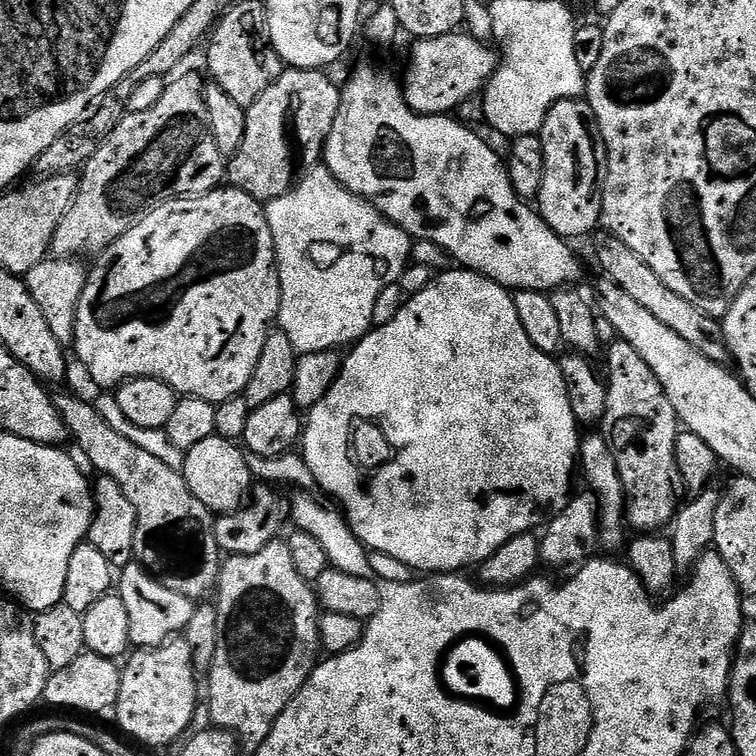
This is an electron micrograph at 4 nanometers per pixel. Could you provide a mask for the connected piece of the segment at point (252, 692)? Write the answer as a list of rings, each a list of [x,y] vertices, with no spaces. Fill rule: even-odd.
[[[287,543],[267,544],[258,554],[228,556],[220,565],[220,578],[214,589],[218,614],[218,650],[212,669],[206,673],[208,697],[213,725],[225,728],[236,737],[245,753],[254,754],[270,738],[274,722],[286,706],[302,690],[322,656],[320,646],[321,609],[313,585],[294,570]]]

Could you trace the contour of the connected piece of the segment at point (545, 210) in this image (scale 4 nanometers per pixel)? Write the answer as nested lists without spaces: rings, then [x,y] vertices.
[[[587,99],[558,101],[546,114],[545,122],[539,133],[544,151],[544,173],[542,174],[542,186],[538,197],[538,211],[547,224],[554,229],[559,236],[573,238],[572,236],[588,236],[601,227],[600,215],[602,214],[602,198],[600,190],[604,183],[606,171],[606,153],[604,139],[594,118],[594,110],[588,105]]]

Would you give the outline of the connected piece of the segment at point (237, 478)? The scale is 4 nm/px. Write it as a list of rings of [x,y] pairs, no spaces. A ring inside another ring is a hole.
[[[215,435],[206,438],[206,442],[198,442],[198,446],[191,448],[183,457],[184,480],[190,486],[194,498],[198,498],[198,502],[202,502],[202,506],[214,514],[236,511],[236,507],[243,504],[248,495],[254,477],[250,474],[250,466],[246,466],[244,454],[245,449],[239,443]]]

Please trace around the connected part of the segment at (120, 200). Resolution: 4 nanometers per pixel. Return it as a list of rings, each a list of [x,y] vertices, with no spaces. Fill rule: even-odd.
[[[196,72],[179,76],[165,83],[162,98],[158,98],[150,110],[128,112],[124,121],[105,140],[101,140],[100,147],[79,173],[76,197],[72,199],[70,210],[66,210],[58,230],[54,230],[50,249],[53,257],[95,257],[130,231],[145,210],[166,200],[202,196],[221,187],[226,176],[226,158],[218,150],[218,142],[214,142],[214,134],[208,124],[204,101],[205,77]]]

